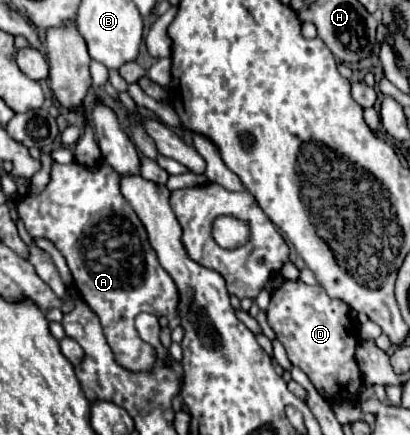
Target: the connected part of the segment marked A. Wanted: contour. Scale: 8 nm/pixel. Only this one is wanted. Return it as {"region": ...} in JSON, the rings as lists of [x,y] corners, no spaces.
{"region":[[[52,163],[50,181],[46,189],[38,195],[20,197],[16,203],[18,215],[24,221],[26,231],[32,237],[44,237],[54,243],[54,247],[64,255],[70,273],[74,277],[76,289],[88,307],[98,315],[108,345],[112,347],[116,361],[130,371],[148,371],[154,363],[154,351],[148,343],[144,343],[136,331],[134,319],[140,313],[152,313],[156,317],[176,315],[178,305],[178,289],[172,277],[160,267],[154,249],[148,243],[146,229],[140,223],[138,215],[132,211],[124,195],[120,195],[120,177],[108,163],[98,163],[94,167],[86,167],[82,163],[60,165]]]}

